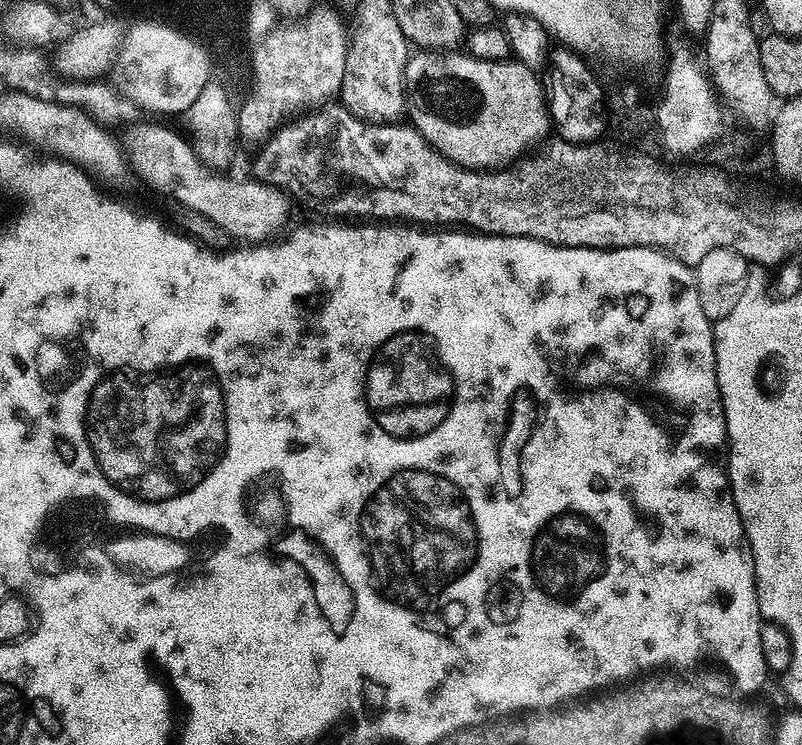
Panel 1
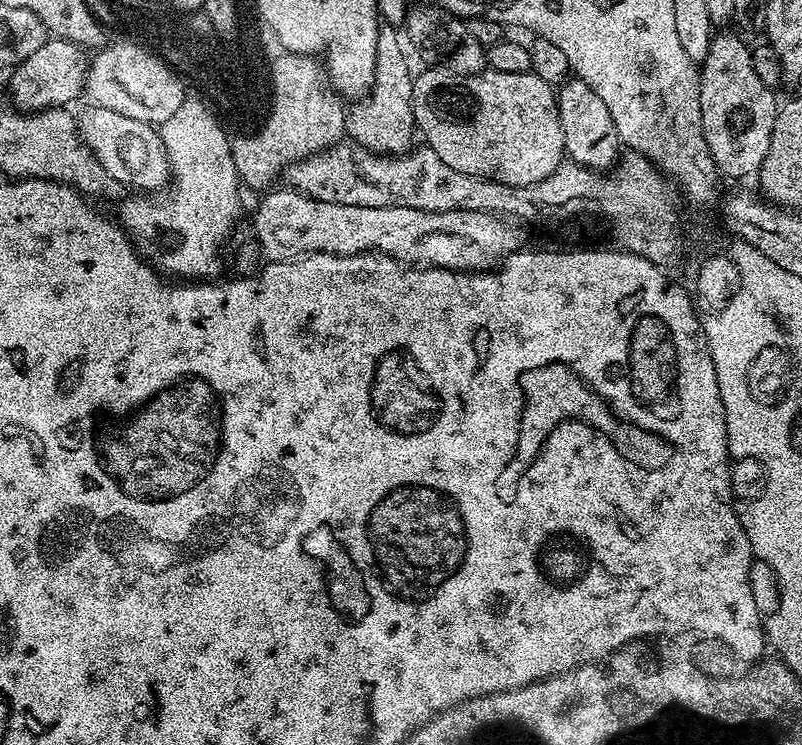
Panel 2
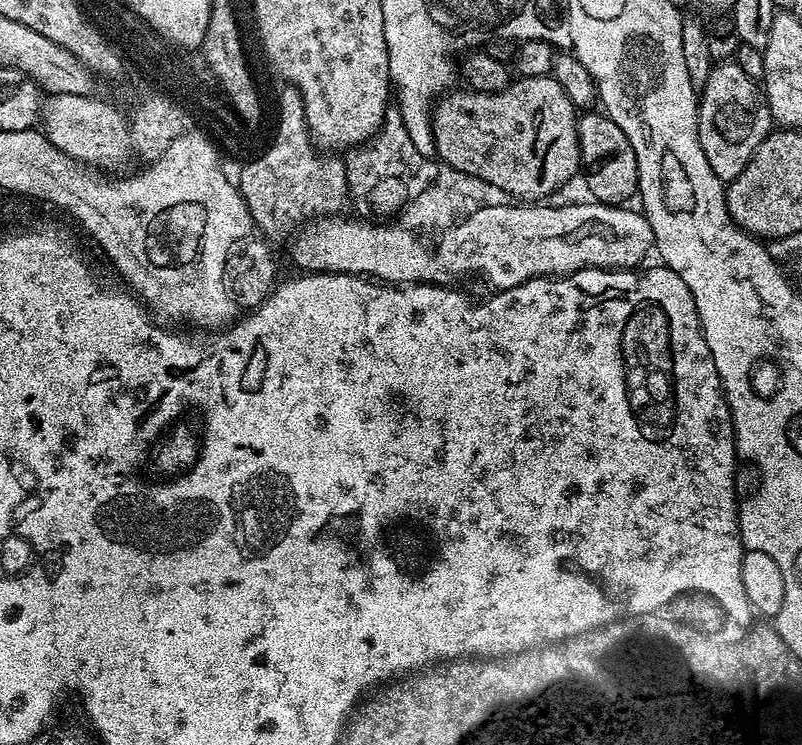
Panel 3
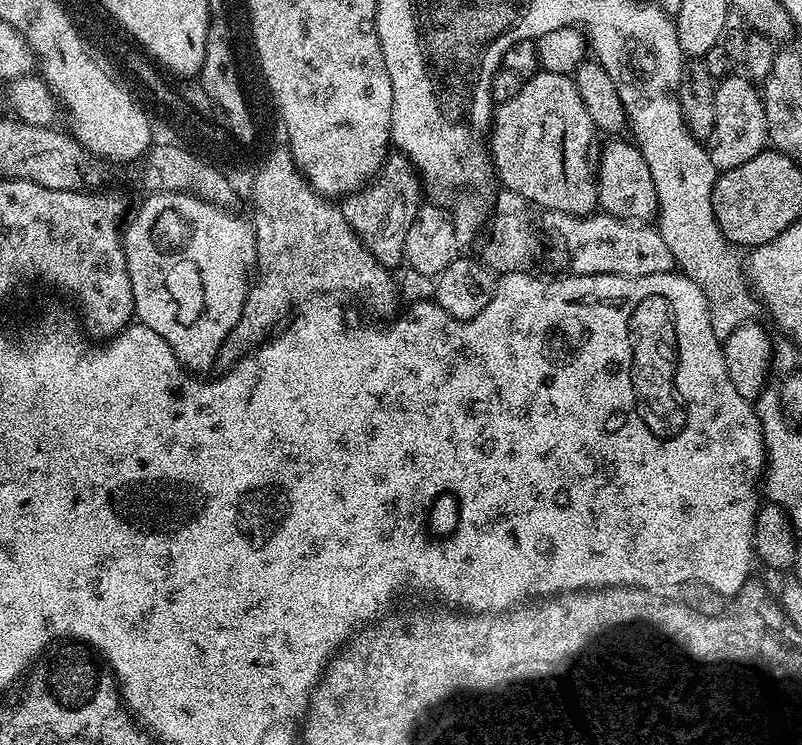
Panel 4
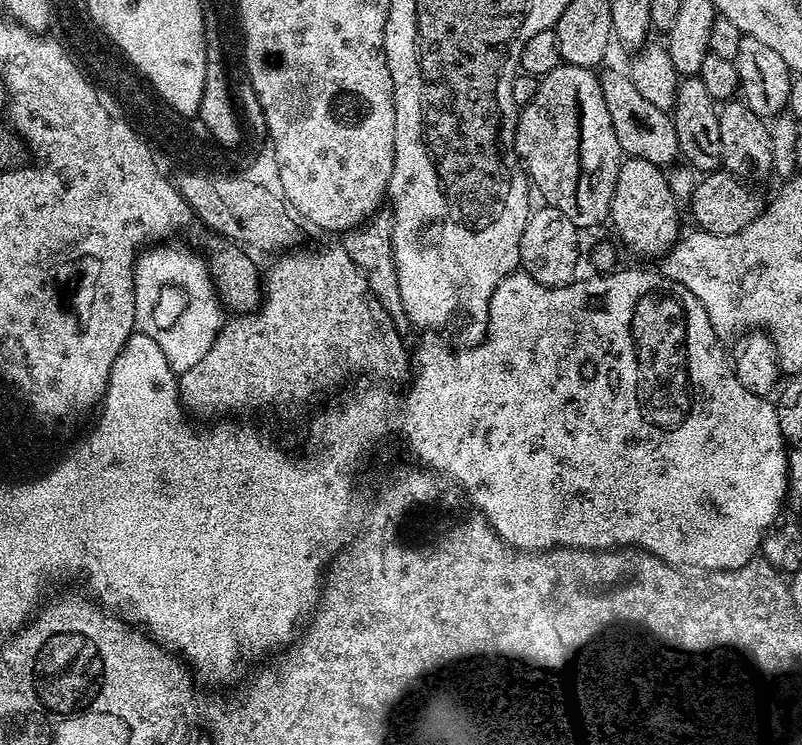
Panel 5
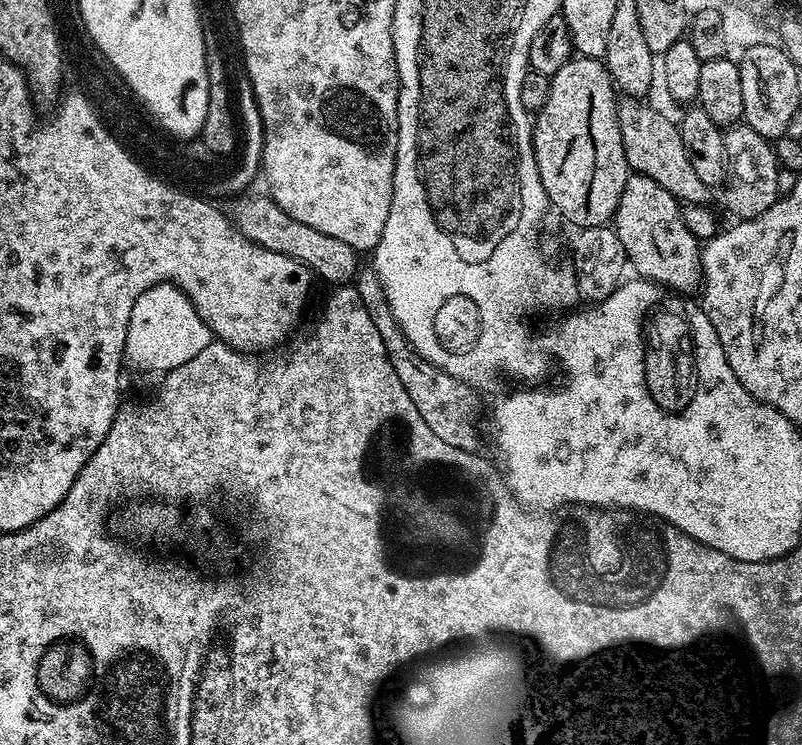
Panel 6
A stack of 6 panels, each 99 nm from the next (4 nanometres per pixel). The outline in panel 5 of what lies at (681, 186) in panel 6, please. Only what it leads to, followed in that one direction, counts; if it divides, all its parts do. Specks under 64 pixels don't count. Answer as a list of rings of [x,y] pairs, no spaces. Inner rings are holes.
[[[614,68],[605,70],[599,73],[600,85],[621,153],[631,159],[654,162],[663,168],[673,165],[679,157],[679,148],[671,115],[642,97],[629,73]]]

